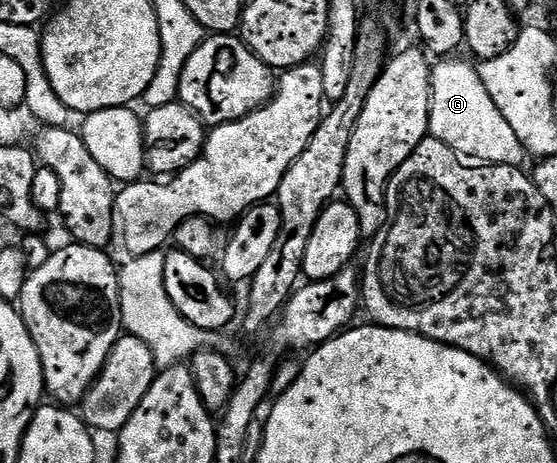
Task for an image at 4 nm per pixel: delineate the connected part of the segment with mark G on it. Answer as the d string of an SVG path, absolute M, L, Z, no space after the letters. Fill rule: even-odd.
M455 59L440 60L443 62L431 70L430 136L475 163L522 166L525 158L523 144L517 139L517 131L509 127L509 119L501 115L478 68L474 64L451 60Z

